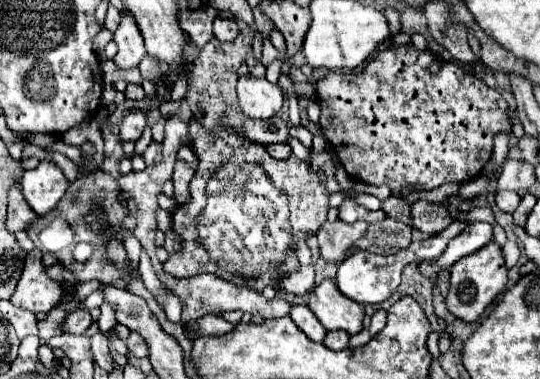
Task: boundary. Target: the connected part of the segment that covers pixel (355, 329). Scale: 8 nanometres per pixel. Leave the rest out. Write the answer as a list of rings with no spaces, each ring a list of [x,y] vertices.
[[[324,279],[312,293],[308,307],[318,317],[318,321],[328,329],[342,329],[350,335],[356,335],[362,331],[362,319],[364,319],[364,307],[356,301],[344,297],[340,289],[334,285],[334,281]]]

